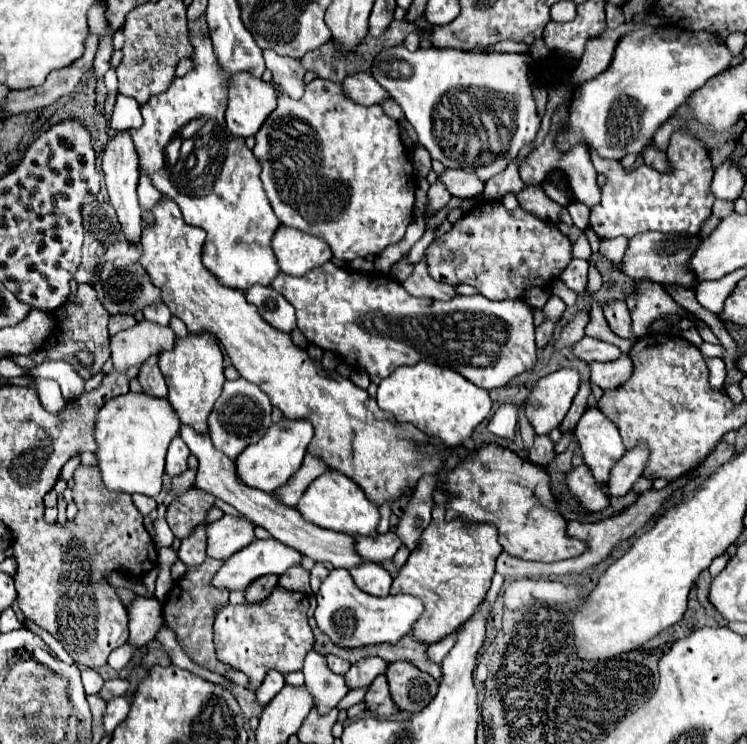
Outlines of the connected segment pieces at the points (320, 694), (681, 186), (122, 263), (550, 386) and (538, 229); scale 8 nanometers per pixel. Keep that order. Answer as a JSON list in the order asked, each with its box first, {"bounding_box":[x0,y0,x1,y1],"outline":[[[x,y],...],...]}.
[{"bounding_box":[303,651,349,715],"outline":[[[309,651],[305,665],[303,665],[303,673],[305,673],[305,685],[311,691],[311,695],[315,697],[315,707],[319,709],[321,715],[329,713],[333,707],[337,707],[337,703],[349,691],[345,677],[335,675],[325,665],[325,657],[321,657],[315,651]]]},{"bounding_box":[589,131,713,239],"outline":[[[675,131],[669,141],[669,161],[673,161],[673,171],[671,173],[659,173],[653,167],[639,165],[637,169],[625,169],[619,161],[605,161],[597,155],[597,151],[591,147],[589,149],[593,165],[597,173],[603,173],[607,177],[607,183],[601,187],[601,201],[591,209],[591,227],[601,239],[613,239],[613,237],[627,237],[633,239],[639,233],[645,231],[661,231],[661,233],[689,233],[697,235],[701,231],[701,225],[705,223],[707,217],[711,217],[711,207],[713,207],[713,195],[709,195],[709,183],[713,179],[713,167],[711,159],[707,155],[707,149],[703,143],[693,139],[691,135],[683,131]]]},{"bounding_box":[91,233,163,315],"outline":[[[119,233],[117,241],[107,247],[107,251],[105,251],[105,255],[101,259],[101,265],[95,271],[95,277],[93,277],[91,285],[97,291],[97,299],[101,301],[101,305],[105,307],[105,311],[109,315],[117,315],[117,313],[135,315],[135,313],[143,311],[147,305],[163,303],[161,289],[157,289],[151,283],[151,277],[141,267],[139,257],[141,257],[141,247],[129,243],[123,233]]]},{"bounding_box":[525,369,579,435],"outline":[[[559,369],[537,381],[529,395],[529,411],[525,411],[537,435],[547,435],[561,425],[577,391],[579,371],[575,369]]]},{"bounding_box":[425,201,573,301],"outline":[[[487,201],[465,213],[449,233],[433,241],[425,255],[429,275],[447,285],[467,283],[491,301],[515,301],[531,287],[547,287],[573,259],[573,243],[557,225],[517,207],[509,211],[499,201]]]}]

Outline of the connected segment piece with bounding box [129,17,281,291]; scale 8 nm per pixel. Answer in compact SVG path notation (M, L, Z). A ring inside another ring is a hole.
M201 17L197 23L189 23L189 31L191 43L195 47L191 57L195 69L183 77L177 77L167 91L153 95L147 103L143 103L143 125L139 129L129 129L129 135L135 143L141 171L165 197L171 197L179 205L185 223L205 229L207 241L203 247L203 265L217 277L217 281L225 287L241 291L255 283L271 285L279 273L271 239L281 221L273 213L269 197L265 195L263 183L259 179L261 163L245 145L243 137L235 137L225 131L227 91L221 87L221 71L217 71L217 63L213 63L213 45L209 39L209 29L205 27L205 17Z

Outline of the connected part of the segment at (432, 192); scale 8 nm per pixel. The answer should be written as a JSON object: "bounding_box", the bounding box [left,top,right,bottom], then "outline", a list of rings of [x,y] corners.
{"bounding_box":[427,181,451,211],"outline":[[[441,181],[433,183],[427,195],[429,195],[429,209],[431,209],[431,211],[437,211],[437,209],[445,207],[445,205],[451,201],[451,193],[447,191],[445,183],[441,183]]]}

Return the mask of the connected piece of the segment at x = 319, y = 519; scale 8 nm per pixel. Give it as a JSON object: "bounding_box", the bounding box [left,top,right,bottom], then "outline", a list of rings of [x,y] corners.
{"bounding_box":[297,471,381,537],"outline":[[[327,471],[325,475],[317,477],[307,487],[303,497],[299,499],[297,509],[311,523],[317,523],[317,525],[331,529],[331,531],[337,531],[337,533],[347,533],[351,537],[359,537],[359,535],[365,535],[365,537],[375,535],[377,537],[379,535],[377,525],[381,521],[381,515],[379,515],[377,503],[369,501],[365,491],[353,479],[349,479],[337,471]]]}

